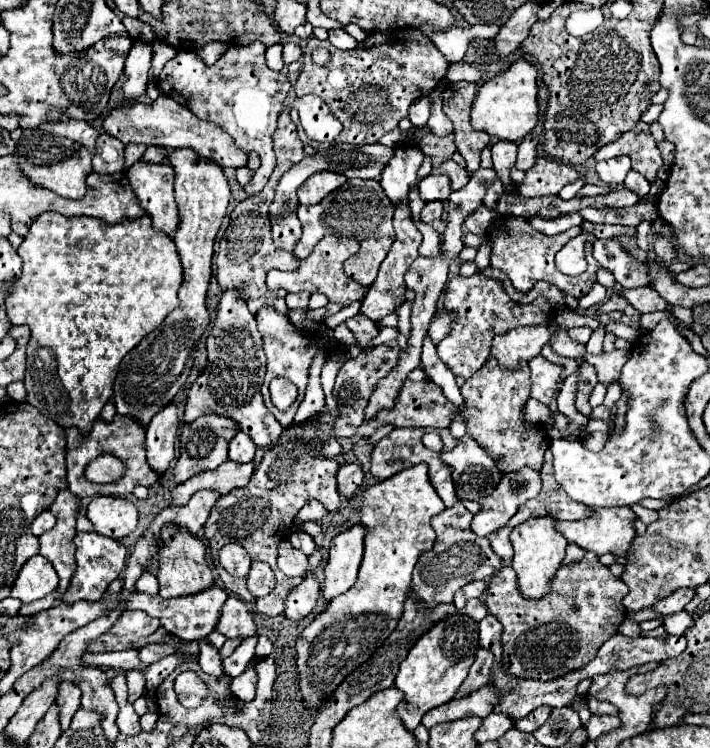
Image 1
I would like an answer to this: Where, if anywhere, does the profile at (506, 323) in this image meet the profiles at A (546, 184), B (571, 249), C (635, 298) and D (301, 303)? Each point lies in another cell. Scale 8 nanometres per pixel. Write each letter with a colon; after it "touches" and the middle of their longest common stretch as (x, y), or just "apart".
A: apart
B: apart
C: apart
D: apart

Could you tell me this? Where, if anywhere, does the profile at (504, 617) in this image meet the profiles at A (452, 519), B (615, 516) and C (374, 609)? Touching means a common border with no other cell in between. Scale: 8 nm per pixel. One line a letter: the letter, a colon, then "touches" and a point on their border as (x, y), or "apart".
A: touches (496, 572)
B: touches (593, 552)
C: apart

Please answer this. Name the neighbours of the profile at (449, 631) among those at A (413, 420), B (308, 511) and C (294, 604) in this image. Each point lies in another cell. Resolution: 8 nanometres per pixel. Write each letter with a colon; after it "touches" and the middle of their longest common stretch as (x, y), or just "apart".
A: apart
B: apart
C: apart

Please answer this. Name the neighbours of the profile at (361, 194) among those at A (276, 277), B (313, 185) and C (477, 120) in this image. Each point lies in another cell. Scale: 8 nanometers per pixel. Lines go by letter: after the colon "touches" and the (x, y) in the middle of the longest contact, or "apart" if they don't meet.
A: touches (332, 235)
B: touches (325, 197)
C: apart

